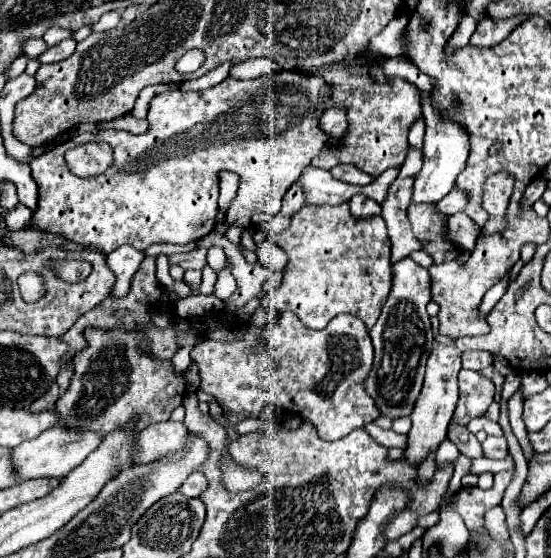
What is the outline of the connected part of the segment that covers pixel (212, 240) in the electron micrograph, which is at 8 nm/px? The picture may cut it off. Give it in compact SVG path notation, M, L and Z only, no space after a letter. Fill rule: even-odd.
M210 232L208 236L202 238L200 244L204 248L206 246L220 246L224 250L224 254L226 254L226 260L232 264L232 276L238 282L238 290L224 302L226 310L240 310L250 298L260 296L262 284L268 278L268 268L264 268L262 264L246 262L242 252L222 234Z

